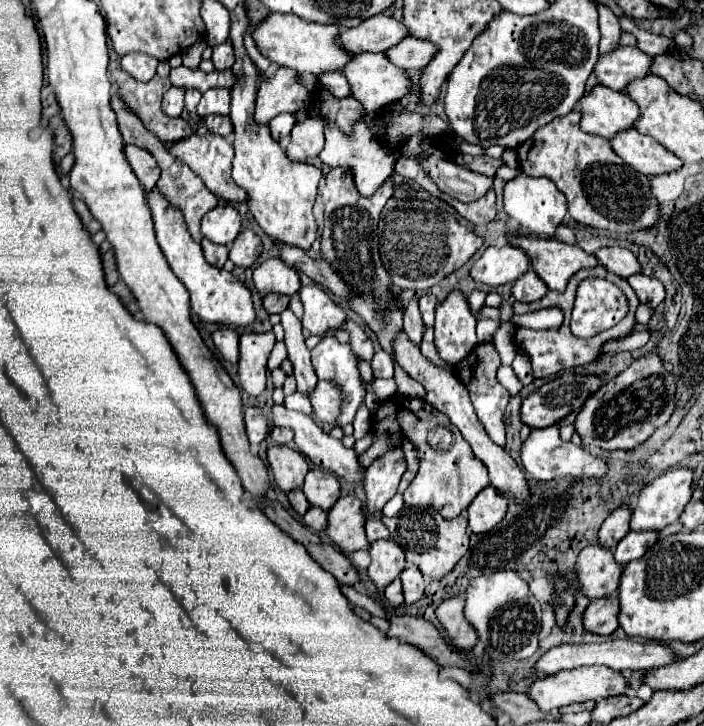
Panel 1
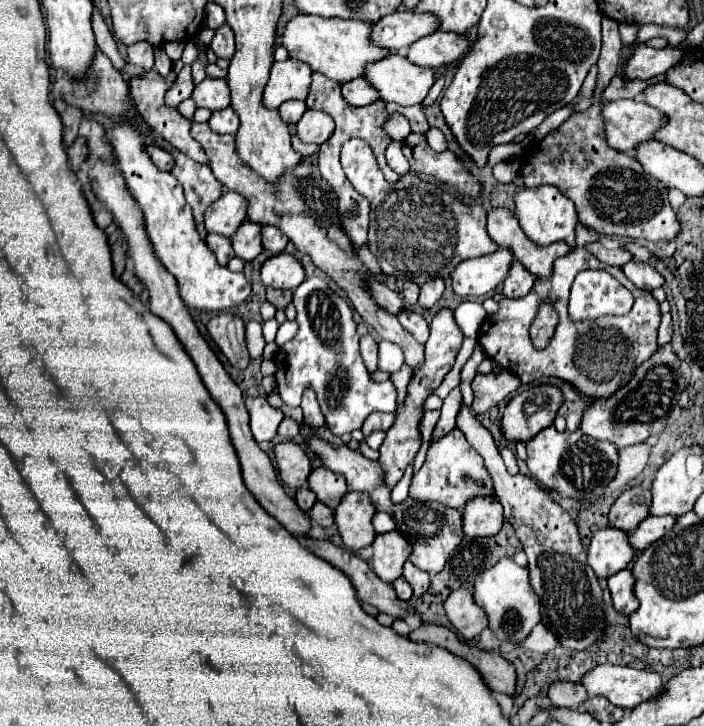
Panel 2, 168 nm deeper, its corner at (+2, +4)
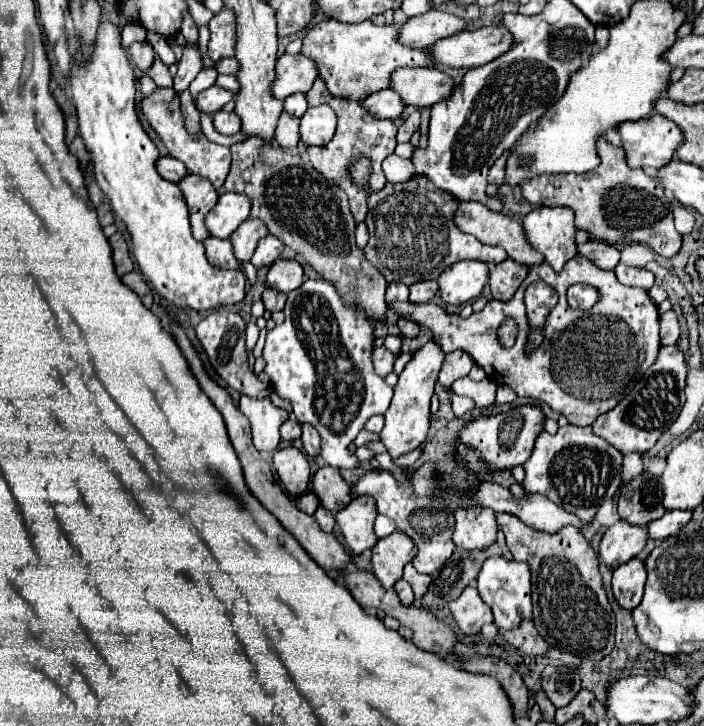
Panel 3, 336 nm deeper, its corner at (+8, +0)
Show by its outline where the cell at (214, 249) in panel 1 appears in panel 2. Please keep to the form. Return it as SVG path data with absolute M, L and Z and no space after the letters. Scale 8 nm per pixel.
M208 234L208 236L206 236L206 244L208 244L208 248L214 252L218 264L226 266L228 260L234 258L232 244L230 244L230 240L224 238L224 236L220 236L220 234Z

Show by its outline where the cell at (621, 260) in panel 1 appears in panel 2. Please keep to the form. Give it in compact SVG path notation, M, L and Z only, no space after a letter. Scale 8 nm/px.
M592 242L592 244L586 244L586 248L604 264L608 266L624 266L626 262L632 260L632 254L624 248L616 248L616 250L608 250L604 248L600 242Z

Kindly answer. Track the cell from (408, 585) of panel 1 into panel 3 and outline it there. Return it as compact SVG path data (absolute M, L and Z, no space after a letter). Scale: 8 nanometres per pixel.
M408 564L408 566L404 568L404 580L412 586L412 590L414 590L414 594L416 594L418 600L422 598L422 594L428 590L428 584L430 584L430 576L416 572L412 564Z

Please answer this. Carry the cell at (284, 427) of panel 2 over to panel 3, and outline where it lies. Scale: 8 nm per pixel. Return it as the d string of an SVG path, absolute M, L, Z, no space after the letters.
M290 418L282 424L280 432L282 432L282 440L298 440L302 434L302 424L296 422L294 418Z

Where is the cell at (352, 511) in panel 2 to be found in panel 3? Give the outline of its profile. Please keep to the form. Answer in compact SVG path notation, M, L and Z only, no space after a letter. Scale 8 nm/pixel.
M356 496L346 508L336 514L336 524L342 528L344 540L354 554L362 554L378 542L374 532L376 502L372 496Z

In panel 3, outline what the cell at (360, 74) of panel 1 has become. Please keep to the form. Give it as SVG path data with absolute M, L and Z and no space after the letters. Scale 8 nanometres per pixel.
M398 68L392 74L392 90L410 106L434 106L452 94L454 80L438 68Z

